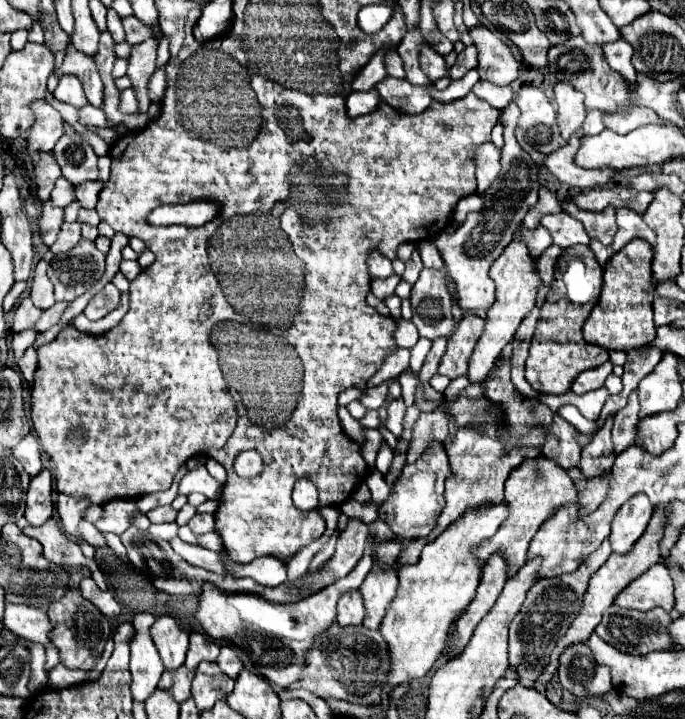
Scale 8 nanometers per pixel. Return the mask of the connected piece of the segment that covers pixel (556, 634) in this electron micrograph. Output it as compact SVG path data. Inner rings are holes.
M604 540L602 546L594 550L590 556L586 556L586 560L582 560L582 564L574 572L564 576L554 576L554 578L542 578L530 588L520 612L510 622L510 646L508 646L510 668L516 668L516 670L520 670L522 666L544 668L550 662L550 654L556 642L564 636L566 628L572 624L574 616L578 616L584 604L584 592L588 588L590 576L608 560L610 552L612 552L610 542Z

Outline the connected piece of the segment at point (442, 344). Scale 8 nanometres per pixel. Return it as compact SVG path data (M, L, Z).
M438 338L436 342L432 342L432 348L424 360L424 366L422 370L418 372L418 378L424 382L430 382L430 378L438 372L438 366L440 366L440 360L444 356L444 348L446 348L446 338Z

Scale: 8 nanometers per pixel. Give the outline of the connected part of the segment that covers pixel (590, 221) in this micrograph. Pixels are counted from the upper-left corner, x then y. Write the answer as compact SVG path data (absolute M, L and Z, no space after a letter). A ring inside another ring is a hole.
M562 202L562 208L576 220L580 220L588 232L590 238L600 240L602 244L612 244L616 234L616 208L608 206L602 212L590 212L590 210L578 210L578 206L570 202Z

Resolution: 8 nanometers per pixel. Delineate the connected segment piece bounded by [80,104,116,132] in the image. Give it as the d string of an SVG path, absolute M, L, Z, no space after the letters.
M86 104L86 108L80 108L80 122L88 124L88 126L98 126L98 128L110 128L110 130L116 132L116 126L112 126L108 122L102 108L94 108L90 104Z

